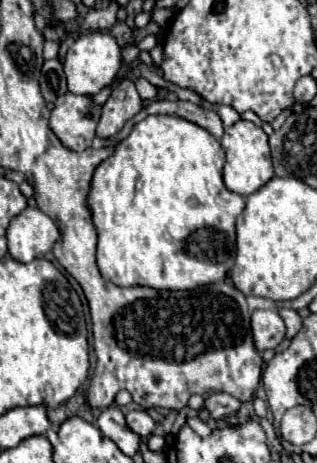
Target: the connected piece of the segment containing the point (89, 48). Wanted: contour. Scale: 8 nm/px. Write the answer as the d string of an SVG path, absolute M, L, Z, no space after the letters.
M106 32L84 34L70 46L70 50L66 54L64 72L68 78L68 90L74 94L92 96L92 94L100 92L104 86L112 84L120 66L122 66L122 56L120 56L120 46L114 40L114 36L110 36Z

